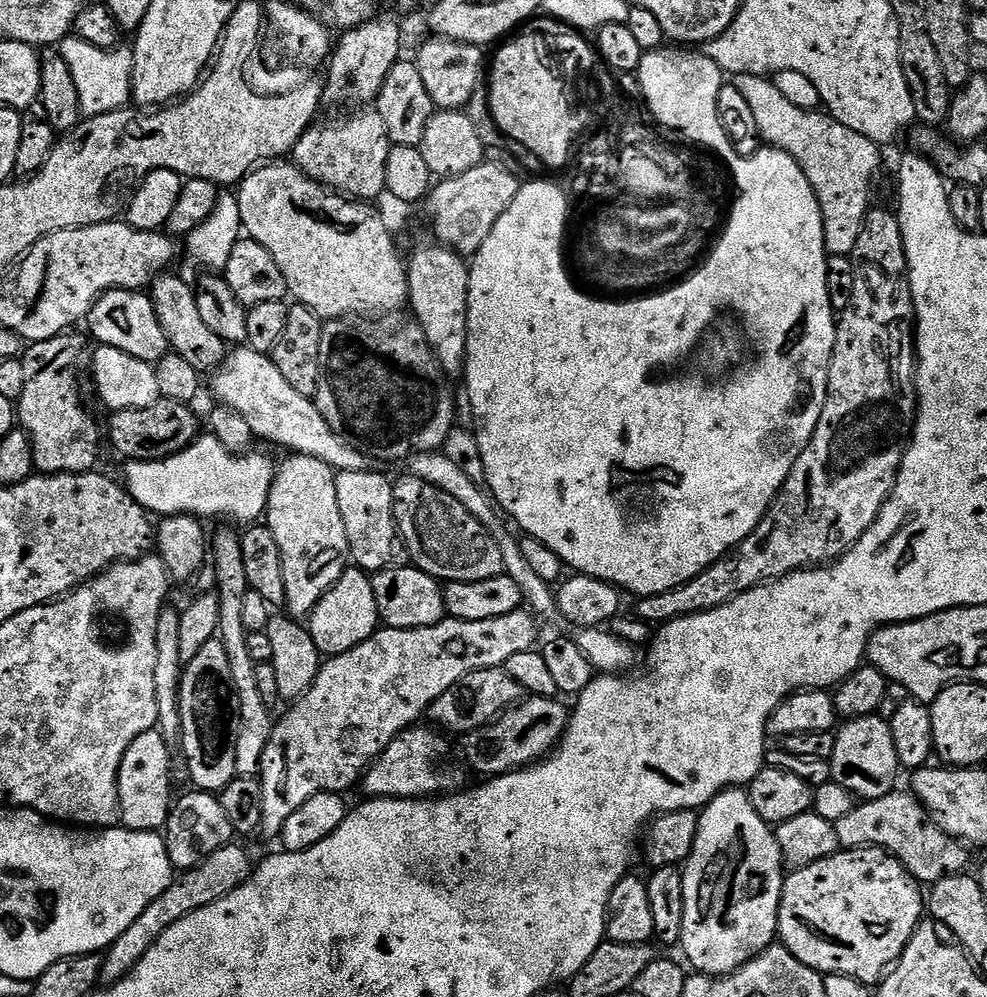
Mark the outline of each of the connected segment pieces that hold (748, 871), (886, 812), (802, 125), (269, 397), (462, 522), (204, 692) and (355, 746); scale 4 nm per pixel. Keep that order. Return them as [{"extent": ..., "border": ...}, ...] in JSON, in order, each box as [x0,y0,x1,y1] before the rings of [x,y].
[{"extent":[680,788,786,976],"border":[[[726,788],[718,793],[714,799],[704,805],[699,813],[698,834],[694,838],[694,850],[688,855],[682,865],[684,874],[684,897],[686,898],[686,914],[682,918],[682,938],[680,944],[684,948],[683,959],[689,965],[693,964],[697,973],[705,976],[729,976],[731,972],[737,972],[746,962],[750,962],[759,952],[766,951],[774,943],[778,936],[778,914],[780,913],[780,899],[784,889],[786,865],[784,855],[780,853],[780,847],[776,841],[776,833],[773,825],[767,824],[762,818],[758,818],[758,810],[750,802],[747,791],[740,788]]]},{"extent":[835,791,969,886],"border":[[[892,791],[886,798],[857,803],[846,818],[838,818],[835,826],[840,848],[883,848],[924,886],[937,884],[944,876],[961,875],[967,869],[964,867],[968,864],[969,849],[943,832],[911,791],[900,791]]]},{"extent":[730,74,881,257],"border":[[[738,74],[731,77],[730,82],[742,93],[742,99],[750,105],[754,119],[758,122],[761,141],[765,145],[777,148],[779,152],[790,154],[790,158],[798,162],[802,174],[806,174],[822,210],[825,249],[833,256],[851,257],[854,246],[858,246],[858,234],[862,234],[864,219],[870,207],[868,199],[872,196],[872,179],[880,168],[881,145],[870,142],[870,138],[862,138],[862,134],[842,126],[842,122],[823,111],[811,112],[793,106],[778,90],[775,79],[758,74]]]},{"extent":[213,346,369,472],"border":[[[247,346],[237,347],[225,357],[224,363],[213,379],[215,379],[214,392],[219,399],[217,401],[223,407],[234,409],[242,414],[250,425],[253,437],[262,438],[272,444],[288,448],[287,451],[295,455],[318,458],[319,461],[330,465],[336,472],[369,468],[369,457],[352,447],[351,444],[345,443],[330,430],[330,426],[322,418],[321,411],[318,410],[315,401],[311,397],[299,394],[298,390],[279,373],[278,366],[274,364],[269,355],[258,354],[257,351]]]},{"extent":[392,474,505,582],"border":[[[404,474],[404,477],[393,483],[392,493],[394,494],[394,514],[396,515],[396,526],[399,539],[408,547],[412,555],[411,563],[421,568],[426,574],[436,577],[441,582],[453,580],[454,582],[482,582],[486,578],[498,578],[505,575],[502,564],[502,553],[498,550],[497,543],[486,528],[482,526],[479,519],[466,510],[466,506],[452,498],[450,494],[435,488],[411,474]]]},{"extent":[179,638,240,794],"border":[[[217,638],[206,642],[192,660],[187,661],[180,678],[181,734],[179,747],[184,747],[184,760],[188,763],[191,787],[201,792],[218,794],[237,777],[234,766],[234,746],[238,738],[240,707],[236,704],[234,682],[230,678],[230,658],[226,658],[226,646]]]},{"extent":[258,608,538,837],"border":[[[521,608],[513,614],[503,615],[502,618],[486,618],[486,622],[445,618],[441,624],[435,624],[429,628],[398,630],[397,628],[381,627],[370,638],[366,638],[366,642],[346,650],[346,654],[327,657],[321,663],[320,673],[314,678],[310,690],[306,690],[306,694],[302,694],[299,700],[289,707],[292,709],[281,720],[279,717],[278,723],[273,727],[270,734],[270,742],[266,742],[266,750],[262,754],[258,777],[262,790],[262,822],[260,823],[259,835],[261,837],[279,837],[280,832],[286,826],[286,818],[290,818],[290,814],[294,814],[294,810],[298,810],[298,806],[304,805],[309,798],[314,798],[314,794],[322,794],[323,792],[344,794],[347,793],[347,788],[352,788],[355,784],[357,787],[361,783],[364,773],[382,755],[386,746],[390,746],[390,742],[394,742],[394,738],[398,738],[401,732],[413,727],[419,721],[416,719],[419,716],[423,717],[427,713],[428,707],[438,698],[442,698],[442,694],[446,694],[446,690],[450,690],[450,686],[462,682],[462,678],[466,678],[466,674],[474,674],[478,670],[486,670],[487,668],[502,668],[504,663],[510,660],[511,655],[531,651],[535,647],[534,642],[538,636],[536,623],[538,623],[537,619],[529,611]]]}]

